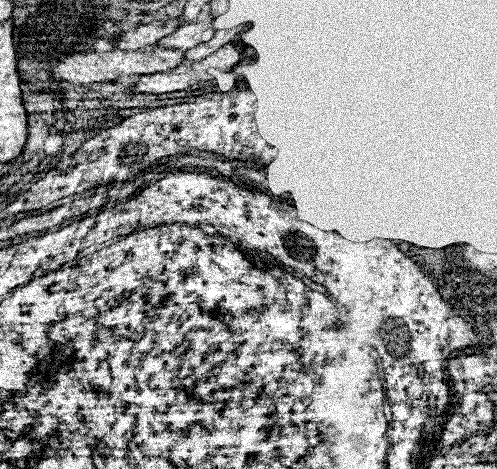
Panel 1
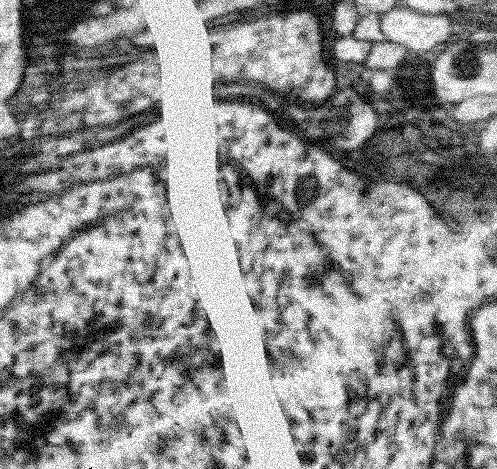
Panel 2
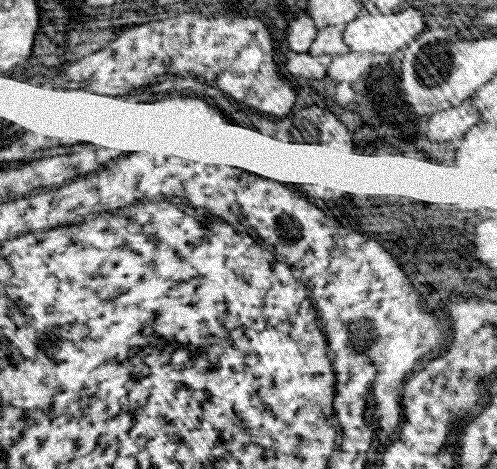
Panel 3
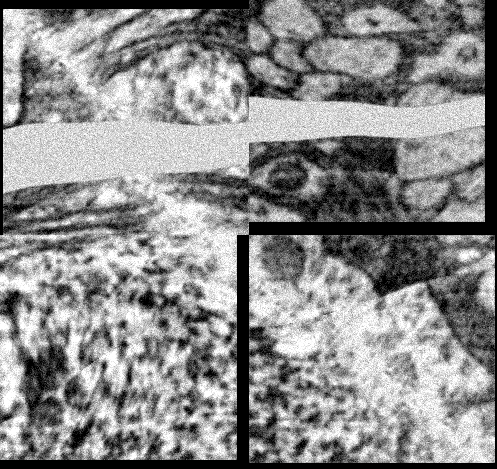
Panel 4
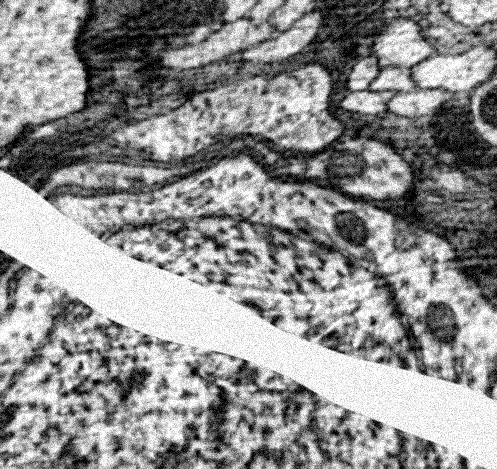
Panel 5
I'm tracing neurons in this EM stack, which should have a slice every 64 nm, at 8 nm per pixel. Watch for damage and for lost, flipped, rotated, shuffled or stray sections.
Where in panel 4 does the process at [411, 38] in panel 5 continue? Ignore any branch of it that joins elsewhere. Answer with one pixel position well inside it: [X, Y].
[288, 19]

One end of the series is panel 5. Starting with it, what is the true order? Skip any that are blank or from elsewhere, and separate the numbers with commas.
5, 3, 2, 1, 4

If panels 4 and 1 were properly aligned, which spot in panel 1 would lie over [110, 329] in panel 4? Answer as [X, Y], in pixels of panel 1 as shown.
[121, 335]

